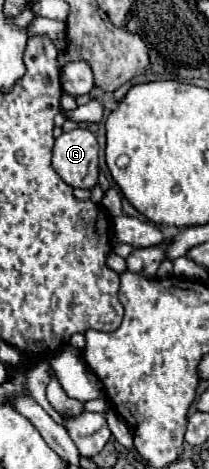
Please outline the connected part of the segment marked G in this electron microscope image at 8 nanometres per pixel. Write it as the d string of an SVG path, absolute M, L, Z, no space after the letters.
M81 128L61 134L53 148L53 168L69 186L91 190L99 176L95 136Z

